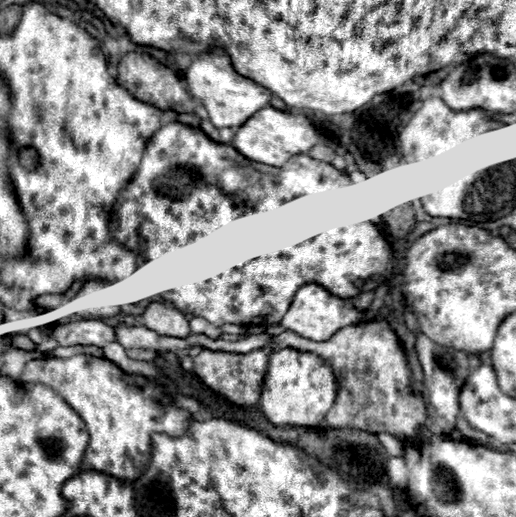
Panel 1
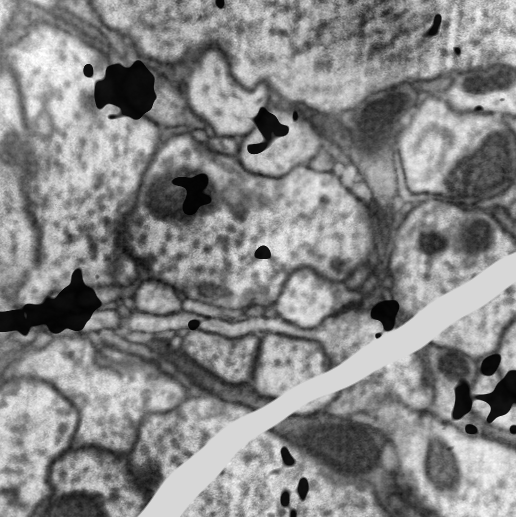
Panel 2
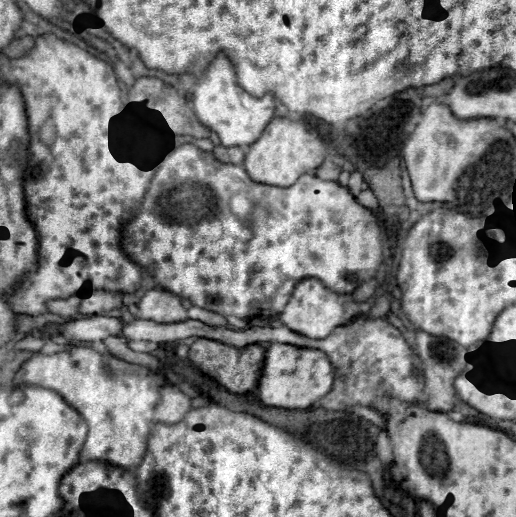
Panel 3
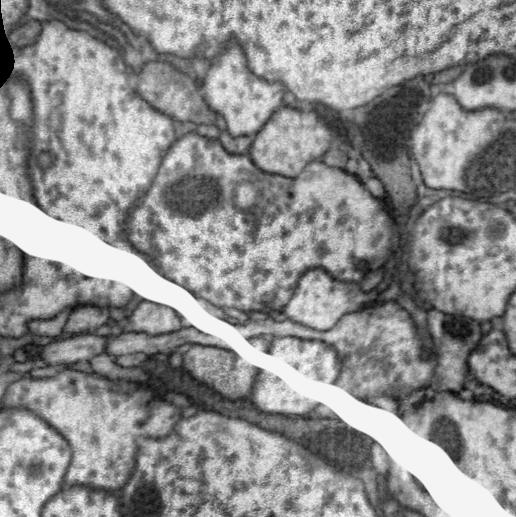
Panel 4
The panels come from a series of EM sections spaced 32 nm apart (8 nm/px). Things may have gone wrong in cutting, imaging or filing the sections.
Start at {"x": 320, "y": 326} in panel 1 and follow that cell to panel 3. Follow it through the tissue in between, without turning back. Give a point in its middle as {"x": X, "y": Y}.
{"x": 314, "y": 311}

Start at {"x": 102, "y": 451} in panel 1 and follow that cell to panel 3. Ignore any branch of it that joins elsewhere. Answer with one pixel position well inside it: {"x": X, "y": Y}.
{"x": 119, "y": 399}

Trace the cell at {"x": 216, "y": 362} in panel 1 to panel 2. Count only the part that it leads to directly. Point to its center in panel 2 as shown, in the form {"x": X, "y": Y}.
{"x": 232, "y": 360}

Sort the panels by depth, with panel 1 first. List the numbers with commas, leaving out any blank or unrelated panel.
1, 4, 3, 2

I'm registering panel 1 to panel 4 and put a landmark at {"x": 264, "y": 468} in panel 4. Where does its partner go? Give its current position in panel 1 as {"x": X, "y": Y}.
{"x": 276, "y": 484}

